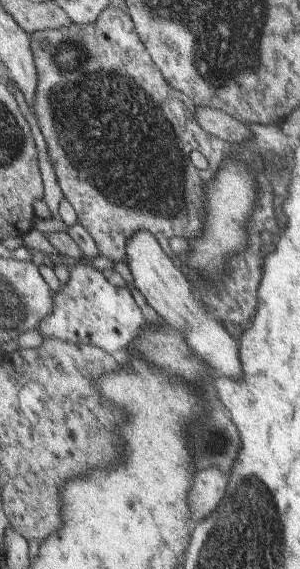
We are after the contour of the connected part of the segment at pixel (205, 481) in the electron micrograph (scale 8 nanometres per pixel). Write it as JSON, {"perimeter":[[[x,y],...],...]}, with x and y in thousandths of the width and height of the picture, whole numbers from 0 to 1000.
{"perimeter":[[[727,821],[660,828],[660,842],[647,842],[647,870],[633,870],[633,891],[647,891],[647,916],[667,916],[727,888],[753,863],[747,856],[753,835]]]}

